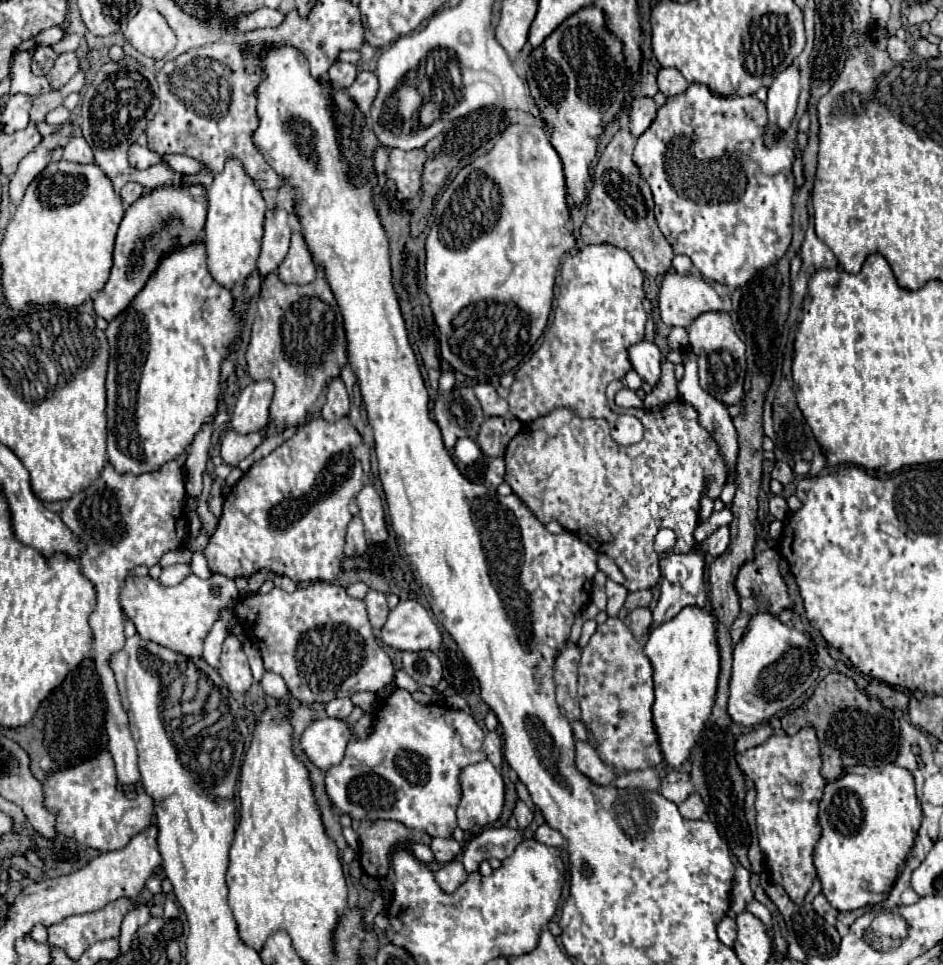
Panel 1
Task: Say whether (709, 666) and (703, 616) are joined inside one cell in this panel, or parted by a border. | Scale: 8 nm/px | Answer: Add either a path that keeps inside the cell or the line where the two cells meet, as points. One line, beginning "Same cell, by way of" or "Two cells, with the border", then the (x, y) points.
Same cell, by way of (701, 641)

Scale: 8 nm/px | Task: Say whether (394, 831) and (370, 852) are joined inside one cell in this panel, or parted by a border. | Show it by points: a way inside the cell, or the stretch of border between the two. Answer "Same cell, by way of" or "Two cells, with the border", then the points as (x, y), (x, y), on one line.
Same cell, by way of (382, 845)

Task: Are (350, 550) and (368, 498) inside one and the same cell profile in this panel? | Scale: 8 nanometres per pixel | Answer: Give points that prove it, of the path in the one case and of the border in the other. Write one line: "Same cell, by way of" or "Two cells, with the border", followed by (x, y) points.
Two cells, with the border (358, 515), (361, 517), (361, 520), (363, 521), (365, 538), (369, 544)

